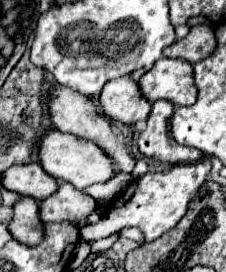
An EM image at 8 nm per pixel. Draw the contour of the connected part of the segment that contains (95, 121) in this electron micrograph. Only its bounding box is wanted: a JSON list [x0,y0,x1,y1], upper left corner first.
[50,86,136,172]

